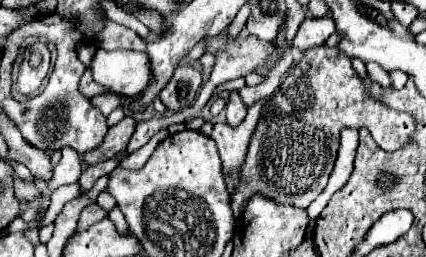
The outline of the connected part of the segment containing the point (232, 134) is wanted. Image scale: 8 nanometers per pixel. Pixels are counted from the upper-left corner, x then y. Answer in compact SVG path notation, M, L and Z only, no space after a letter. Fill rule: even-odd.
M278 89L268 99L262 99L256 105L252 105L252 109L248 109L246 119L238 127L230 127L228 123L214 125L214 131L210 137L216 141L216 147L218 147L222 165L224 165L224 179L226 179L230 195L232 195L232 189L236 189L236 169L240 167L240 161L244 161L244 153L248 149L252 129L256 127L256 121L260 117L260 109L276 93L278 93Z

